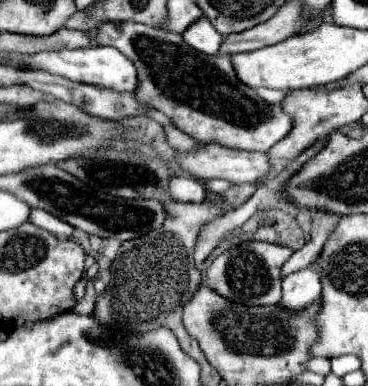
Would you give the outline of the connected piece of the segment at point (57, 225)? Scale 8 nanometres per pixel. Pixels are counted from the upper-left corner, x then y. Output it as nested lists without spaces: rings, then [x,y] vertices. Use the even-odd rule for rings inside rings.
[[[32,208],[30,210],[30,222],[36,224],[38,228],[44,228],[44,230],[52,232],[58,238],[68,238],[72,234],[72,230],[74,230],[70,224],[62,222],[60,218],[52,216],[50,212],[44,212],[42,208]]]

